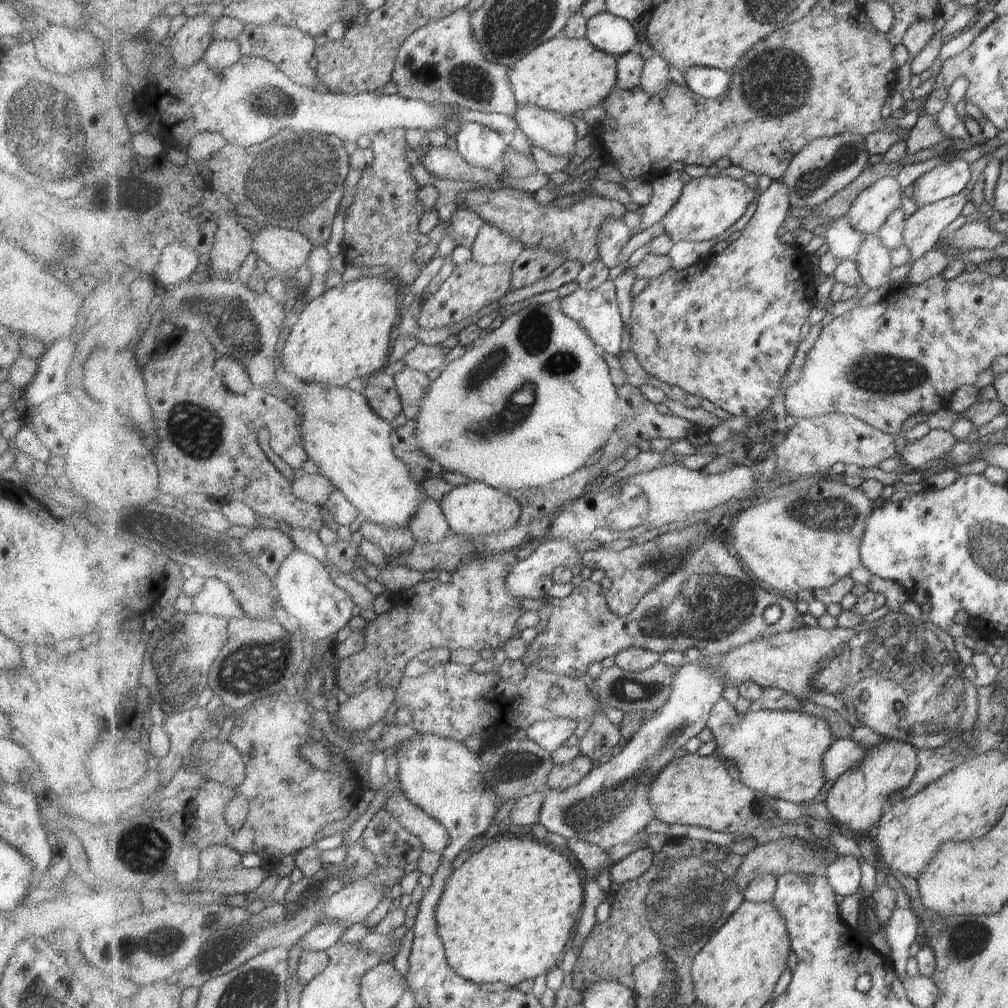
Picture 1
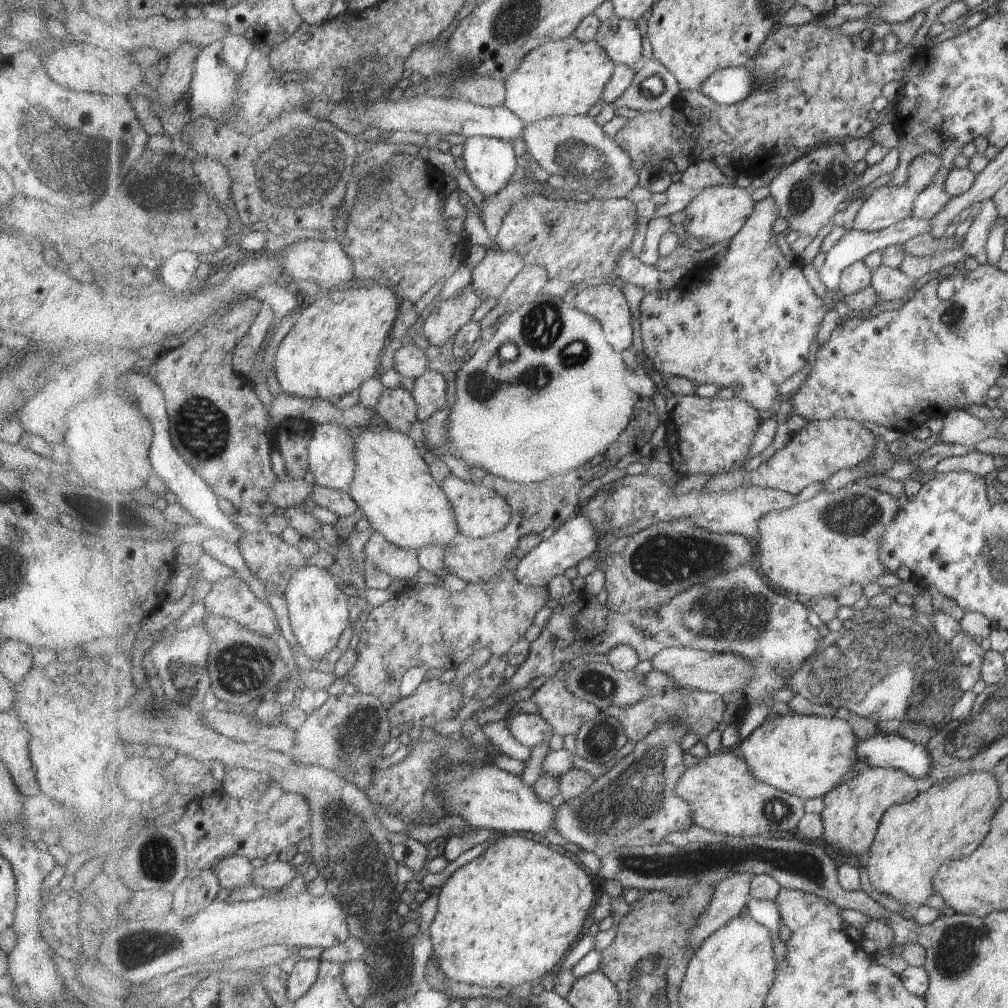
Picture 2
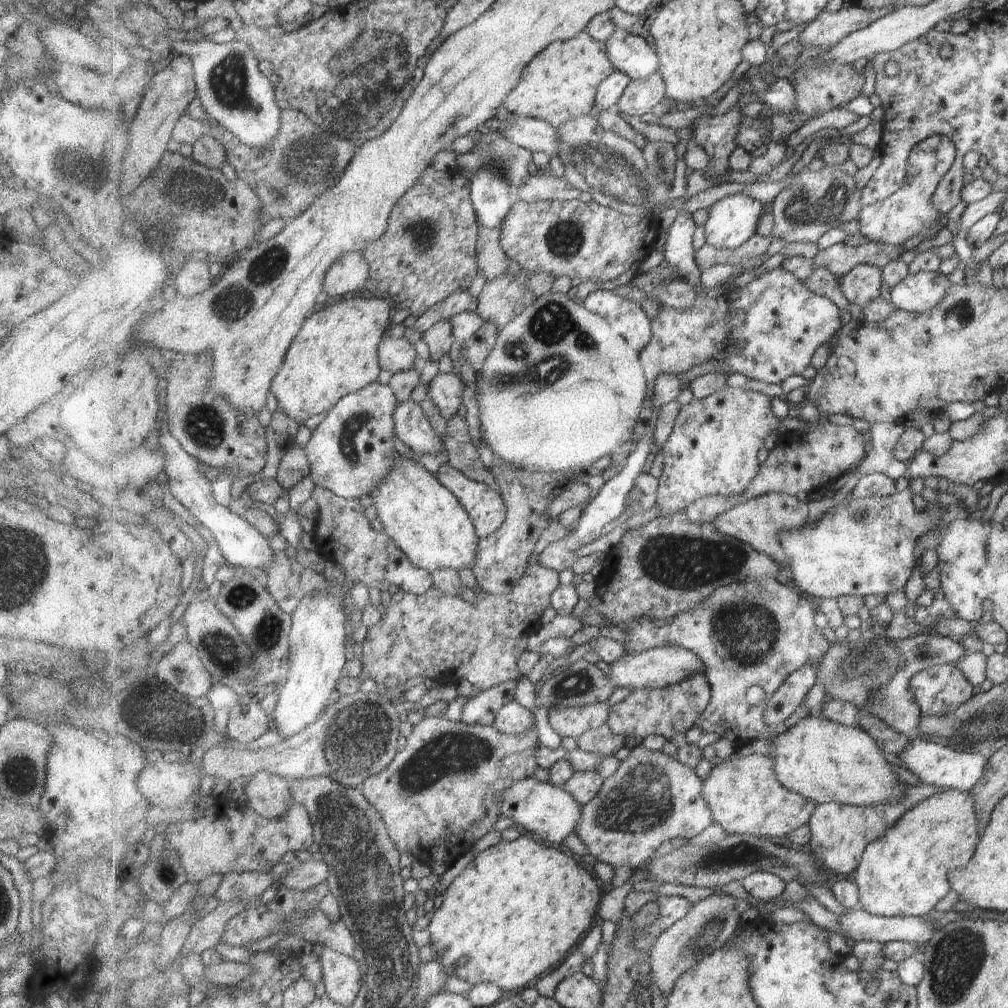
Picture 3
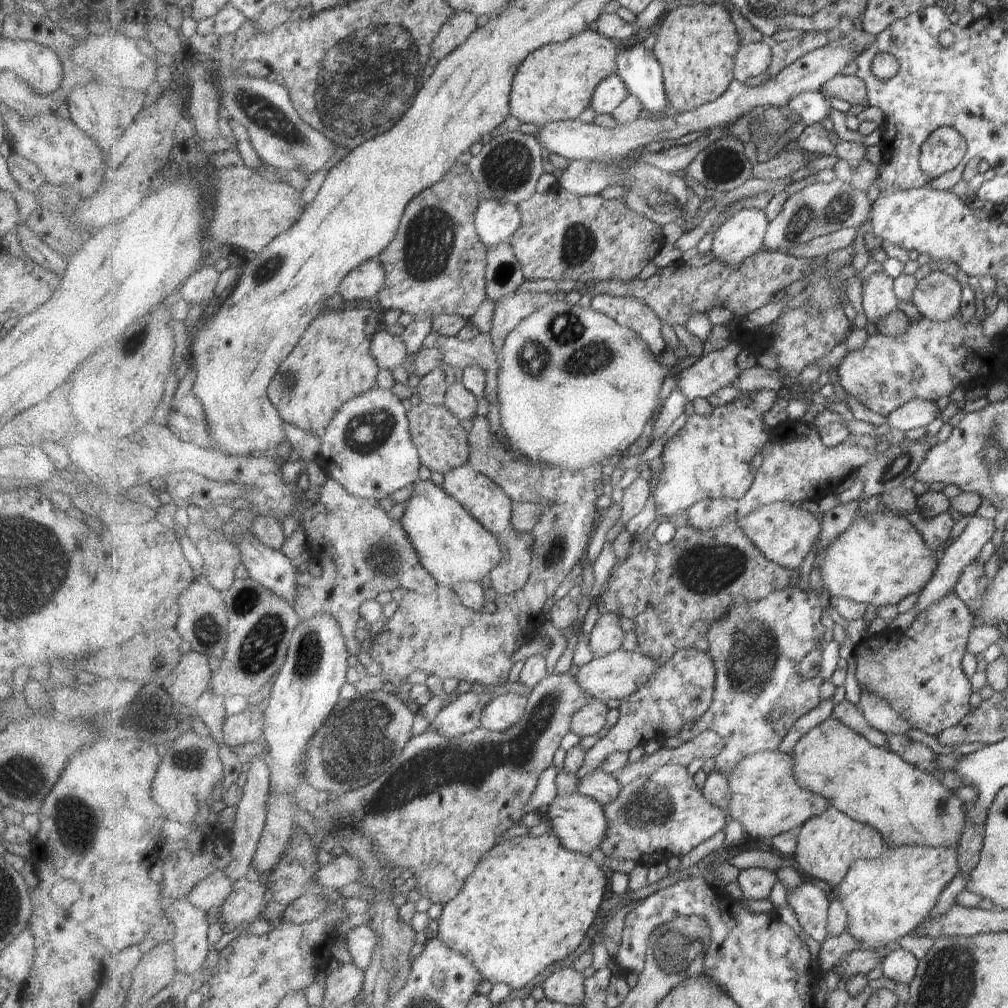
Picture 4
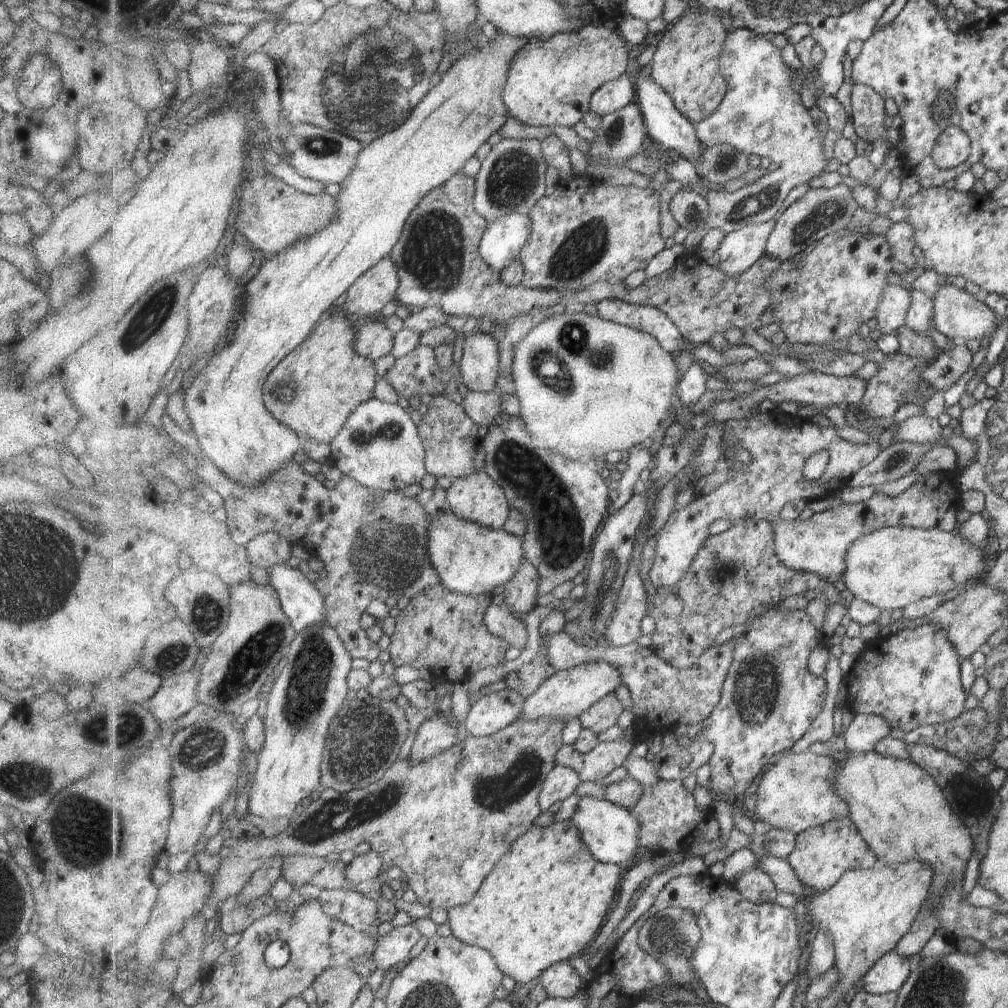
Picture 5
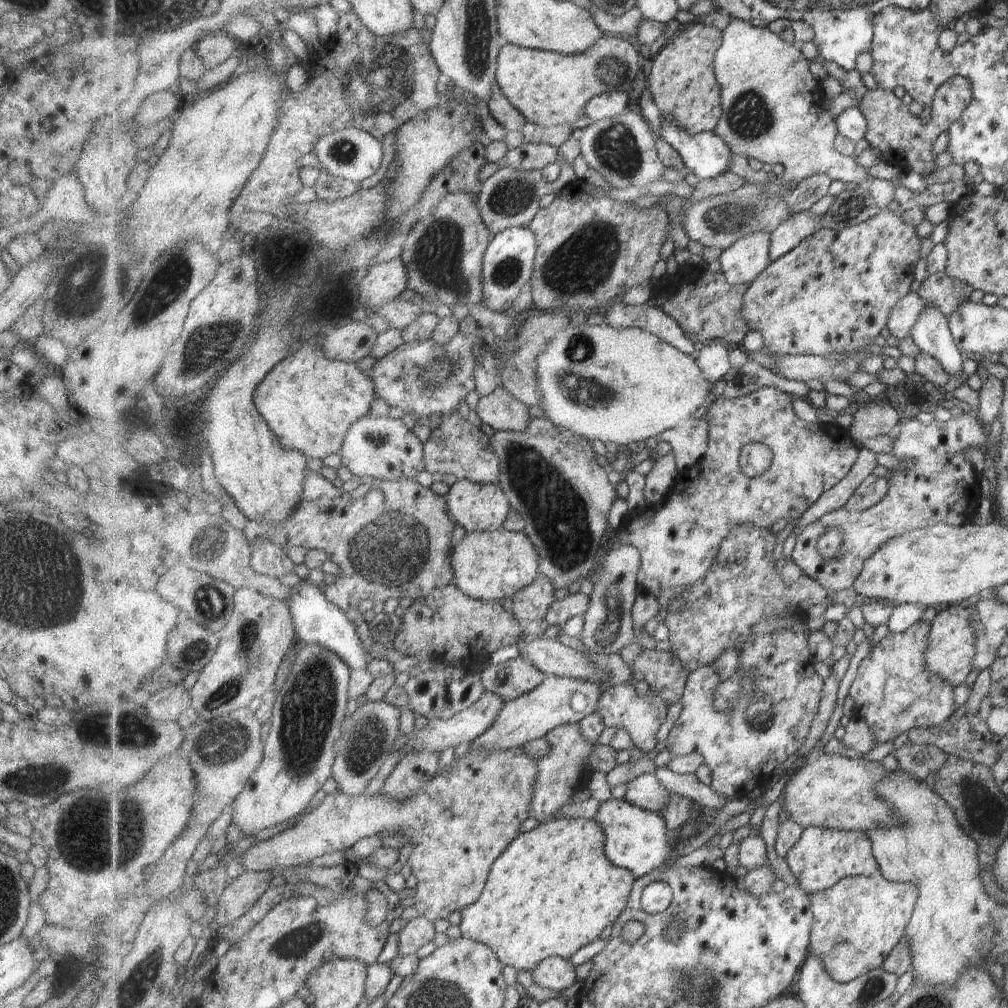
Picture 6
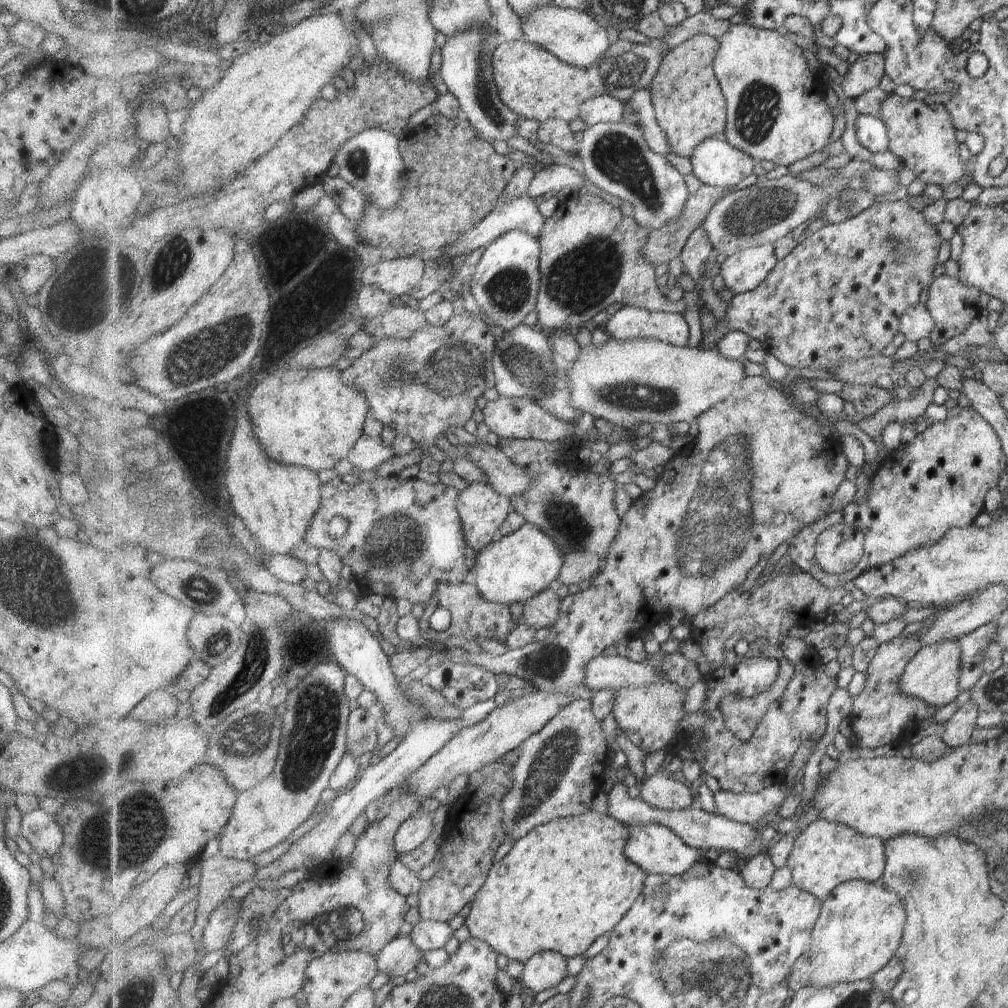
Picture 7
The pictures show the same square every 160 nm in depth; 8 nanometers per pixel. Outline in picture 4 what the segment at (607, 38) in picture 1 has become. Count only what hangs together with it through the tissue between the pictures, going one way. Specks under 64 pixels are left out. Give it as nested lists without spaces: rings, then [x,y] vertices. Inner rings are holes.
[[[619,44],[618,56],[618,75],[625,81],[629,87],[630,94],[639,97],[645,108],[645,113],[653,113],[656,115],[664,115],[663,112],[669,104],[666,88],[664,85],[664,76],[662,73],[661,63],[657,60],[653,50],[649,50],[640,45],[625,46]]]

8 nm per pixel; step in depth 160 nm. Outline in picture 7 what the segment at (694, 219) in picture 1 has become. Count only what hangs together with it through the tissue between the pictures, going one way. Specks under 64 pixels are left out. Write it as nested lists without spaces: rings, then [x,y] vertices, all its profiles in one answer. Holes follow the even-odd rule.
[[[774,244],[747,247],[727,256],[720,266],[725,286],[735,294],[755,290],[777,266]]]

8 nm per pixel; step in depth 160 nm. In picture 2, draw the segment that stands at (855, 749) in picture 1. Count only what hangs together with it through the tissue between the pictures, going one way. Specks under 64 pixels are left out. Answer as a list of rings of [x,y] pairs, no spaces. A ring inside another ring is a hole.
[[[879,733],[867,740],[859,740],[858,758],[863,760],[869,767],[891,767],[905,771],[916,782],[924,779],[930,769],[930,759],[923,745],[914,745],[897,735],[884,735]]]

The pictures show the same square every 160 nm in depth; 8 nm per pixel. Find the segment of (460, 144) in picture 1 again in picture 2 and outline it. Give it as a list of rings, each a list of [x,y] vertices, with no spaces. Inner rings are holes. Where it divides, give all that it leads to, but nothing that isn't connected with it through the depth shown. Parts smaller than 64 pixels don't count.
[[[474,136],[463,143],[465,170],[485,199],[509,186],[522,160],[517,158],[510,142],[495,137]]]

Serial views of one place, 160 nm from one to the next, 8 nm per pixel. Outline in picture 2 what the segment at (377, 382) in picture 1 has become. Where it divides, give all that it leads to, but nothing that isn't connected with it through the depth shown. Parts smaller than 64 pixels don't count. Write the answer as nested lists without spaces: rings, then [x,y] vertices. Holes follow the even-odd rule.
[[[387,387],[375,412],[392,429],[407,433],[409,426],[418,419],[418,404],[411,392],[404,387]]]

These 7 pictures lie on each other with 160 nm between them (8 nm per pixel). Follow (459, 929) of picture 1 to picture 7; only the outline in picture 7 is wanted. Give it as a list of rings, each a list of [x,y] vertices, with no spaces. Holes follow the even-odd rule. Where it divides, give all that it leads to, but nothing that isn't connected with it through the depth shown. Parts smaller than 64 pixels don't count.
[[[590,811],[582,815],[561,817],[535,827],[527,836],[517,840],[512,849],[491,867],[488,879],[484,882],[476,899],[471,903],[470,913],[465,918],[465,925],[471,936],[487,941],[487,944],[490,944],[495,952],[504,954],[509,960],[523,963],[526,963],[532,956],[541,951],[555,951],[561,953],[567,959],[585,954],[601,934],[613,932],[614,928],[634,906],[638,896],[642,894],[642,890],[645,888],[648,874],[638,864],[625,856],[625,848],[629,839],[629,826],[625,826],[623,822],[618,821],[610,814],[602,815]]]

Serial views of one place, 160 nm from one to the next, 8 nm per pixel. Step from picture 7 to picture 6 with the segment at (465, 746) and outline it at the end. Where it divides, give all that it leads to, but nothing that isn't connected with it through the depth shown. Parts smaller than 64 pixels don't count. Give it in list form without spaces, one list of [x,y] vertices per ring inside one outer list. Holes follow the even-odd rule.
[[[546,675],[546,679],[534,691],[506,702],[496,723],[482,737],[469,744],[470,749],[507,750],[546,737],[558,726],[580,723],[586,716],[597,712],[602,698],[601,685],[573,677]]]

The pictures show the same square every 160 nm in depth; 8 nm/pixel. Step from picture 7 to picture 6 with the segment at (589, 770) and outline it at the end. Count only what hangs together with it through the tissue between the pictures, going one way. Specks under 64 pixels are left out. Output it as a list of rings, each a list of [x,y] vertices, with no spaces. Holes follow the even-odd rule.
[[[580,723],[558,726],[546,736],[546,739],[550,742],[552,754],[537,759],[539,774],[535,781],[531,805],[531,817],[536,818],[539,824],[555,819],[555,812],[563,804],[571,802],[575,791],[587,788],[591,779],[586,778],[586,770],[595,746],[583,736]]]

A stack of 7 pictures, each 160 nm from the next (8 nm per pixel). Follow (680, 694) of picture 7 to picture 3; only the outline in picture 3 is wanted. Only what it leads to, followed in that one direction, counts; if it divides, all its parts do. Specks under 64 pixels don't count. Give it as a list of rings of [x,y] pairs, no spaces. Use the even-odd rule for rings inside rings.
[[[595,703],[576,707],[561,707],[550,710],[551,726],[563,737],[571,736],[577,740],[587,731],[602,727],[610,718],[610,706],[607,703]]]

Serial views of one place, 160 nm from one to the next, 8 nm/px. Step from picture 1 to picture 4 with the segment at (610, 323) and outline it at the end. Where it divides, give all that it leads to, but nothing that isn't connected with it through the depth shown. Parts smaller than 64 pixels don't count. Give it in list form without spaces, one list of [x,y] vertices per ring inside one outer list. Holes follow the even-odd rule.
[[[598,294],[592,297],[589,306],[635,331],[657,357],[665,352],[667,343],[661,334],[661,318],[645,301],[635,297]]]

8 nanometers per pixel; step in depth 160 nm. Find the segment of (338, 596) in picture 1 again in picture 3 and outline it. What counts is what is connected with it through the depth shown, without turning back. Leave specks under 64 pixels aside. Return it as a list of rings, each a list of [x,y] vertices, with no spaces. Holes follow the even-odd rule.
[[[315,593],[303,598],[291,614],[290,672],[279,696],[279,706],[276,706],[271,717],[283,738],[311,726],[325,712],[329,696],[335,692],[348,661],[345,656],[345,647],[349,645],[345,641],[347,613],[337,597]]]

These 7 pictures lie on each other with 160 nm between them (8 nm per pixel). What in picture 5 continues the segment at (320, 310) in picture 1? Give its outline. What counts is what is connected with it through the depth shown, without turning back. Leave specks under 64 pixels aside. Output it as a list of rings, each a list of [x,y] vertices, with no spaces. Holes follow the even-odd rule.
[[[331,316],[321,322],[315,332],[279,364],[269,375],[264,384],[264,400],[273,416],[283,424],[290,426],[301,439],[313,440],[320,443],[331,444],[335,437],[343,430],[353,411],[364,402],[374,397],[377,386],[377,372],[370,358],[361,356],[355,350],[356,331],[353,330],[351,316]]]

